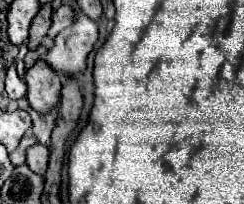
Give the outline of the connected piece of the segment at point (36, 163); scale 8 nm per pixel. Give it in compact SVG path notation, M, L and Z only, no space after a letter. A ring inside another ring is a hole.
M37 143L37 145L33 145L31 151L27 151L27 165L29 165L35 173L45 175L45 171L47 171L47 163L49 163L49 155L51 155L49 147Z

